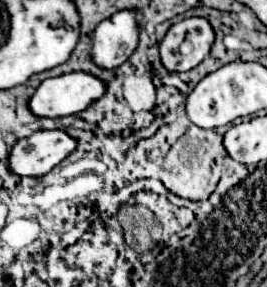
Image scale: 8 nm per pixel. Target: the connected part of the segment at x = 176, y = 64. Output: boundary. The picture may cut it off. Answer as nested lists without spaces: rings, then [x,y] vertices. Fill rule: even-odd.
[[[185,18],[169,28],[161,42],[161,62],[171,72],[187,72],[203,62],[215,40],[207,18]]]

